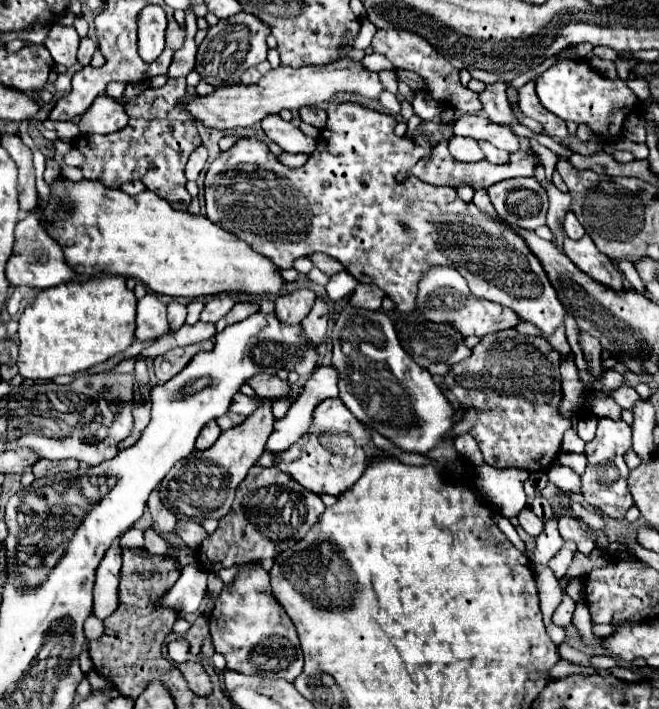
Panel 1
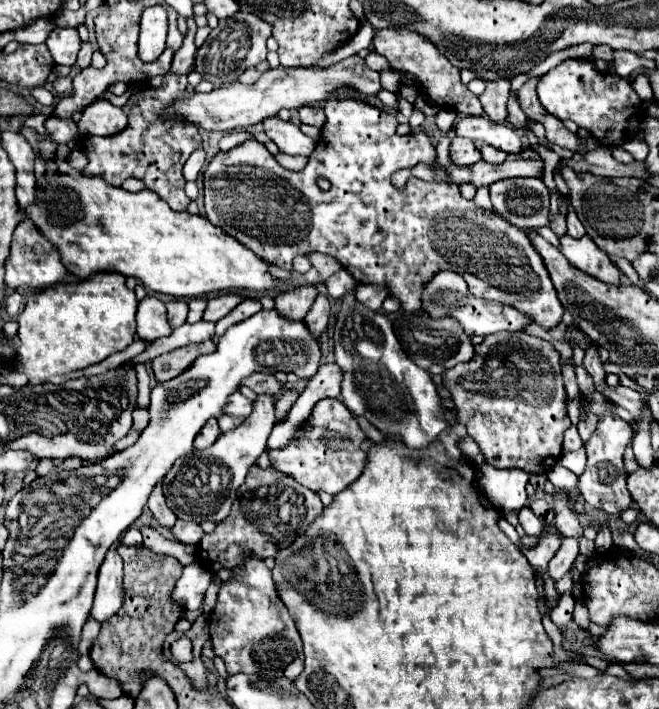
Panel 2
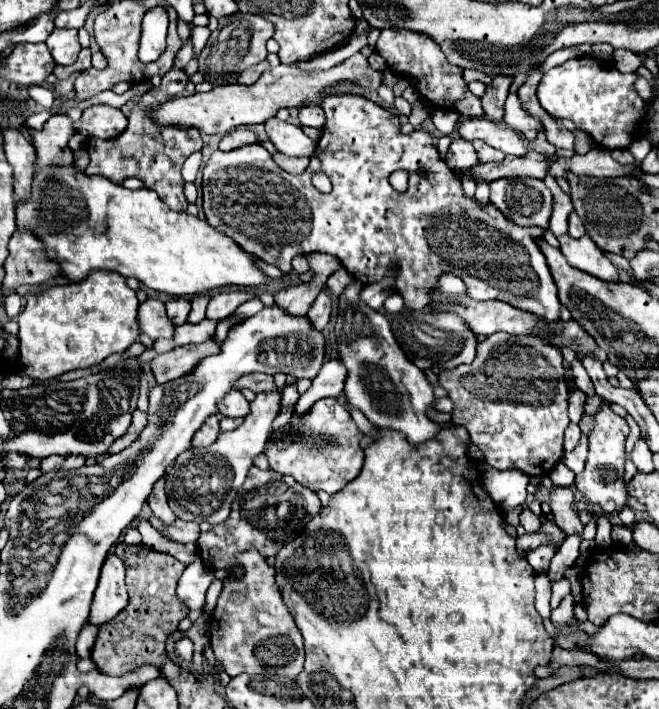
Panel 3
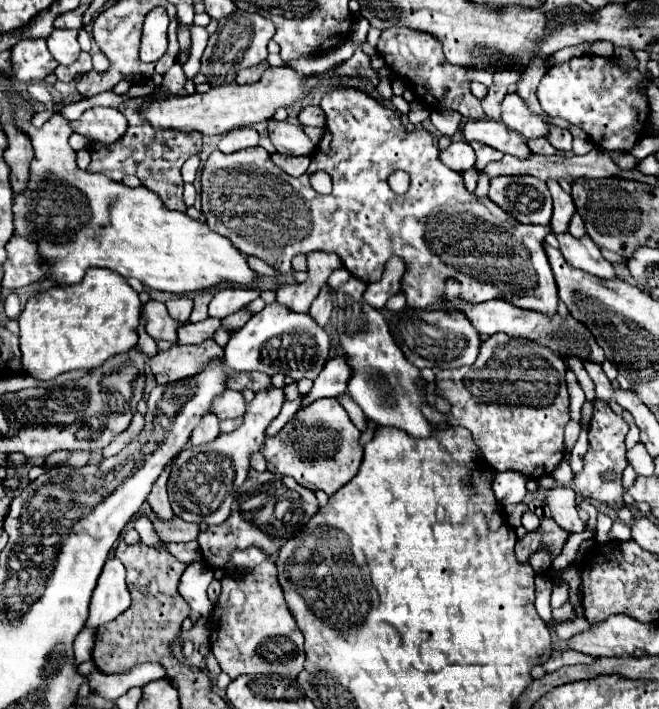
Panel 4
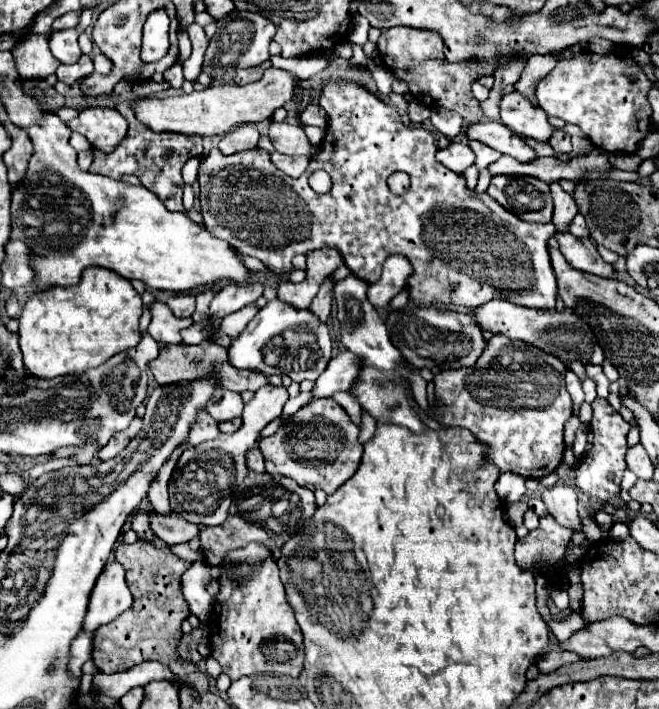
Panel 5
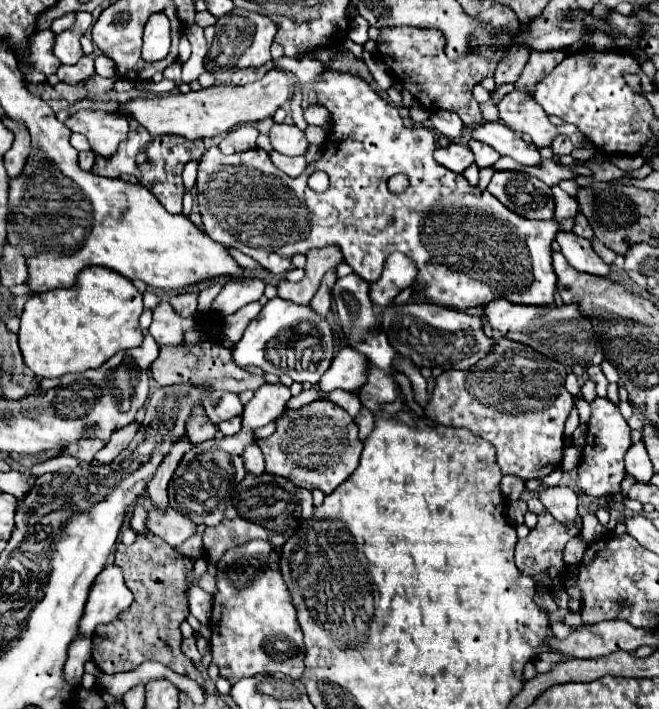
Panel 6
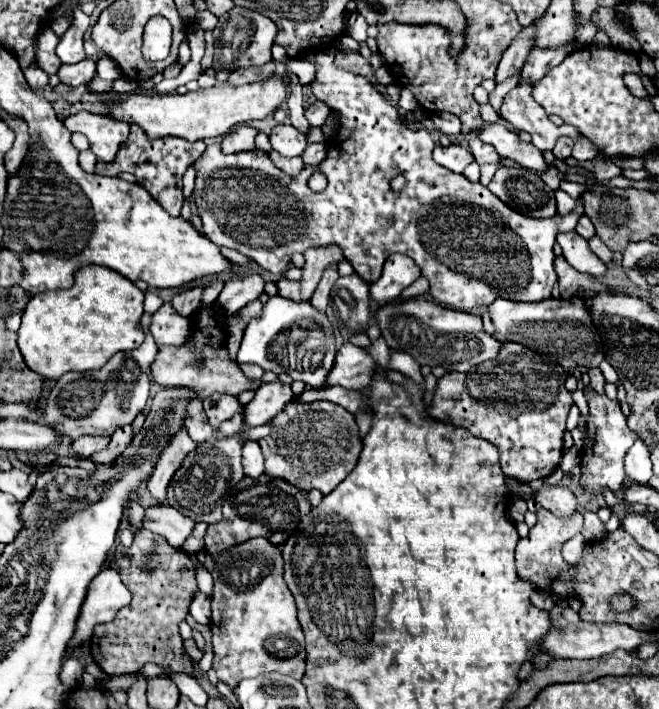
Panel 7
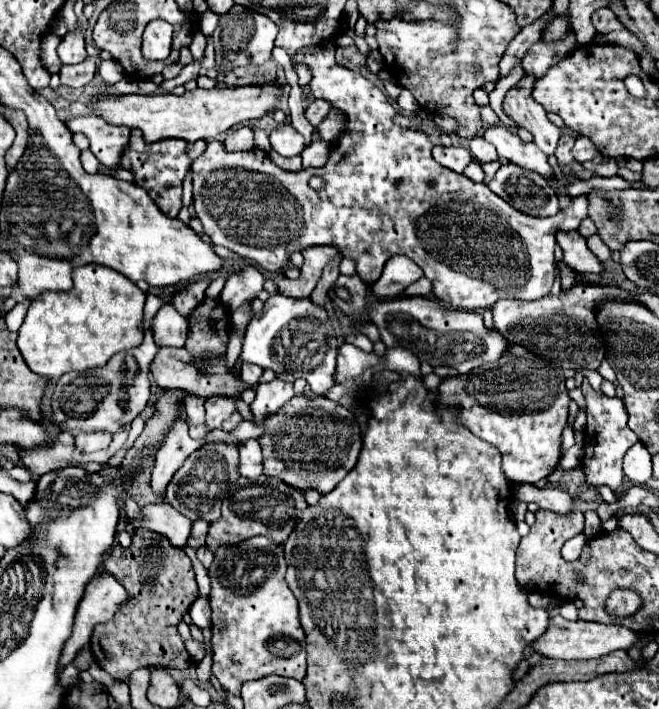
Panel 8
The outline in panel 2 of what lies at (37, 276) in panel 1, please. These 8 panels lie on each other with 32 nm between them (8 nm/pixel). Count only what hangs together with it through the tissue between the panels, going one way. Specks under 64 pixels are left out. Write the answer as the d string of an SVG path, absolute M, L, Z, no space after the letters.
M28 218L22 220L14 230L12 252L6 260L6 286L10 288L20 288L20 286L48 288L48 286L54 286L66 280L72 280L72 274L68 272L68 268L64 268L56 246L52 246L50 240L46 240L46 236L32 224L32 220Z

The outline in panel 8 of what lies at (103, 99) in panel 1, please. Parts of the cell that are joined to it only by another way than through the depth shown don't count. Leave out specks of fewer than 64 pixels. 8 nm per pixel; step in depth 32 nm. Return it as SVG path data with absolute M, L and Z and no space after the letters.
M92 114L76 116L68 120L66 126L72 132L82 132L90 140L90 150L104 166L118 164L120 154L126 148L130 138L128 128L108 124L106 120L100 120L98 116L92 116Z

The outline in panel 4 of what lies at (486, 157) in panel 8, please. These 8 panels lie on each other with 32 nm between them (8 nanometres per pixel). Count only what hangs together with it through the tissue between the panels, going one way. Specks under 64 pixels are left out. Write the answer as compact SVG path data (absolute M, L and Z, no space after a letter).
M472 142L472 148L476 152L476 168L484 168L488 162L494 162L494 160L500 160L504 154L486 146L486 144L480 144L480 142Z

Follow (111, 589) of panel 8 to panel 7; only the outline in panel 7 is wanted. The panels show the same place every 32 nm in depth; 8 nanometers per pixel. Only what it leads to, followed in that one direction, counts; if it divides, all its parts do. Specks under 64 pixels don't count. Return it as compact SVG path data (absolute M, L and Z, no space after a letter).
M106 566L90 584L78 624L76 624L76 634L68 644L68 656L72 646L78 646L80 642L90 640L94 626L110 622L116 612L132 602L132 594L120 580L120 572L116 568Z

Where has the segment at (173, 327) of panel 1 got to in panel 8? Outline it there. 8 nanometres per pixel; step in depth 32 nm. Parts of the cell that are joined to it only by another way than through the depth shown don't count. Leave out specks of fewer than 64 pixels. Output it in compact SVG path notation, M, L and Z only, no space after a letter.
M202 280L202 282L194 282L190 286L186 286L184 290L176 292L174 298L172 298L172 304L174 308L182 314L182 316L188 316L202 300L204 300L204 290L208 288L210 282Z

